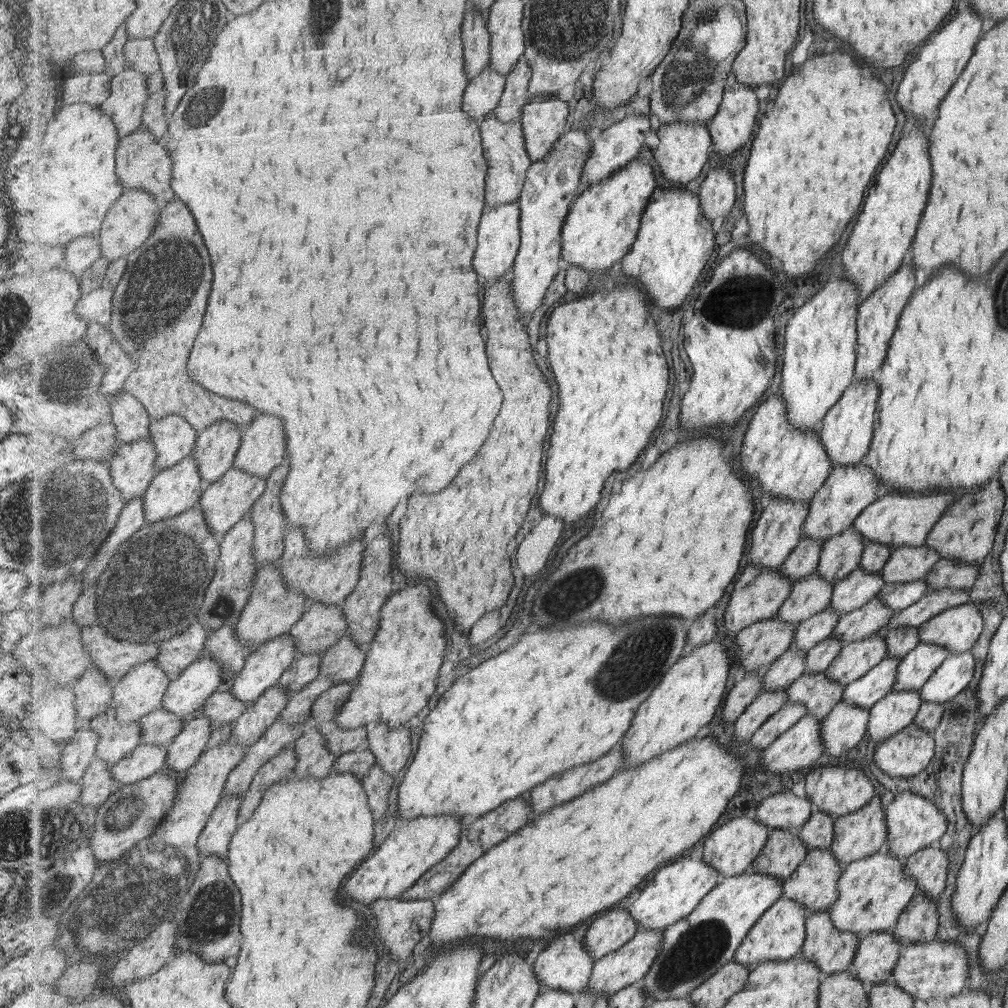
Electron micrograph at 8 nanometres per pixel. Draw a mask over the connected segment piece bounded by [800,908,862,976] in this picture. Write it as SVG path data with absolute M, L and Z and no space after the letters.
M831 910L809 915L806 943L800 956L816 962L824 976L849 970L857 954L861 934L839 930L831 919Z

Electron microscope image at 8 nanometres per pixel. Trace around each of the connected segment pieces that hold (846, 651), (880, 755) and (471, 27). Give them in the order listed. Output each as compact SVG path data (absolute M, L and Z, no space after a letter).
M876 634L863 641L844 646L839 656L826 670L826 675L841 684L849 684L862 679L878 662L886 656L887 643L883 636Z
M912 724L876 744L874 763L887 776L915 776L934 758L934 740L931 732Z
M472 1L465 12L463 40L466 48L466 71L470 80L491 64L492 38L488 27L490 18Z

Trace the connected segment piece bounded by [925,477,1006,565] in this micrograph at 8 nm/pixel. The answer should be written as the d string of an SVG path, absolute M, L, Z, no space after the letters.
M997 477L992 478L980 490L963 494L946 508L938 522L930 528L925 545L940 558L954 558L964 564L980 565L992 550L997 526L1001 521L1003 500L1006 500L1005 494Z

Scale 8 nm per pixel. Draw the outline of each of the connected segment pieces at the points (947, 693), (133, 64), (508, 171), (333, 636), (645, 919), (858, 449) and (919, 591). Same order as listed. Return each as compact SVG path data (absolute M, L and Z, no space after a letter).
M971 650L950 653L929 679L918 689L925 702L947 703L973 679L974 656Z
M154 37L129 38L123 48L125 68L153 74L162 68Z
M493 111L481 123L482 141L485 148L489 171L486 180L486 208L494 209L502 204L519 202L526 184L528 171L534 164L526 147L526 132L523 128L522 118L512 121L502 121Z
M312 603L299 622L290 630L300 654L323 653L349 634L343 605Z
M700 849L691 851L688 856L677 858L677 862L661 868L655 877L649 878L638 899L628 908L631 917L639 923L641 929L652 928L652 930L666 930L675 923L689 917L699 907L702 900L709 895L723 875L705 863L705 858Z
M855 378L851 387L847 388L845 395L839 400L838 404L827 413L826 418L821 424L821 441L826 448L826 453L833 464L862 464L870 451L871 443L875 436L875 411L878 406L879 388L877 383L865 379L859 381Z
M924 578L913 582L883 583L877 592L876 599L889 610L897 612L916 603L920 596L927 592L927 588Z

